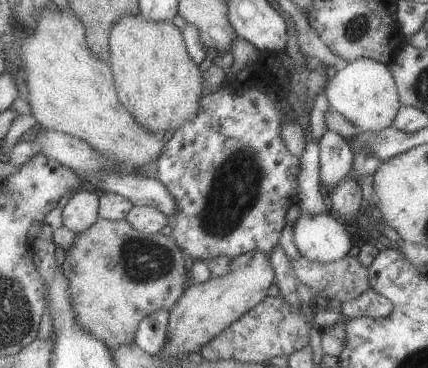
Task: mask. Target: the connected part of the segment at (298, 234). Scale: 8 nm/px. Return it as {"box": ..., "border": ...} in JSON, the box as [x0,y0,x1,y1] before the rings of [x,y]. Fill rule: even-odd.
{"box":[292,212,352,263],"border":[[[331,212],[302,213],[293,228],[292,240],[308,260],[329,263],[344,258],[352,248],[350,234]]]}

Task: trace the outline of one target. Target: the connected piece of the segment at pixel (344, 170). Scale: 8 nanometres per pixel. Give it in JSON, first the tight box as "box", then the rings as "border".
{"box":[319,130,355,194],"border":[[[333,130],[321,136],[319,145],[319,179],[330,194],[339,181],[351,174],[355,156],[348,140]]]}

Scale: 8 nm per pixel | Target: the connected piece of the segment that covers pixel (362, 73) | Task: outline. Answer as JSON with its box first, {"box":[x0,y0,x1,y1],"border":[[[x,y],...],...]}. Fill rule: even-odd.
{"box":[325,57,402,132],"border":[[[362,57],[341,68],[325,86],[330,106],[345,116],[358,130],[376,132],[393,124],[402,106],[399,92],[387,64]]]}

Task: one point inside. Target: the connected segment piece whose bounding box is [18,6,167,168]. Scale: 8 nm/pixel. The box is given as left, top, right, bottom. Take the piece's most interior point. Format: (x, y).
(70, 91)

